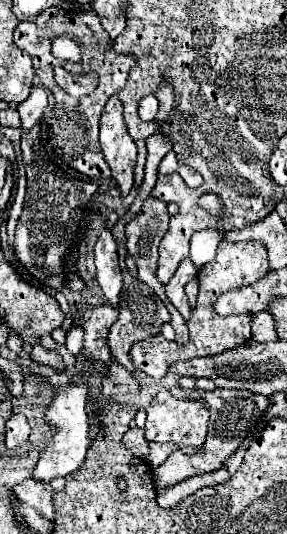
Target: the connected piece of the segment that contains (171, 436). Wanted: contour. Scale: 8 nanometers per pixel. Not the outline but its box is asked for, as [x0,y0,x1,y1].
[145,390,209,446]

